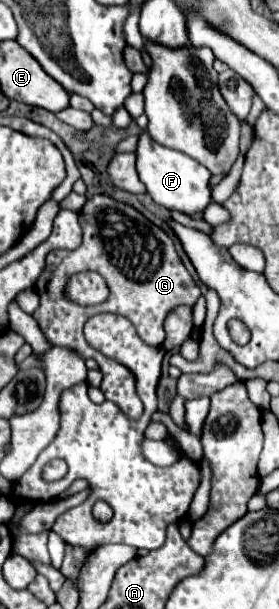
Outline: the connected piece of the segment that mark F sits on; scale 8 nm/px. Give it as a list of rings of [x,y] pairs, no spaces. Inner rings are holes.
[[[147,131],[141,133],[135,155],[137,155],[139,179],[145,183],[147,193],[153,197],[153,201],[163,205],[165,209],[179,211],[185,215],[195,215],[195,213],[203,213],[205,207],[213,201],[211,185],[209,185],[211,171],[207,167],[199,165],[199,161],[187,157],[181,151],[155,143]]]

